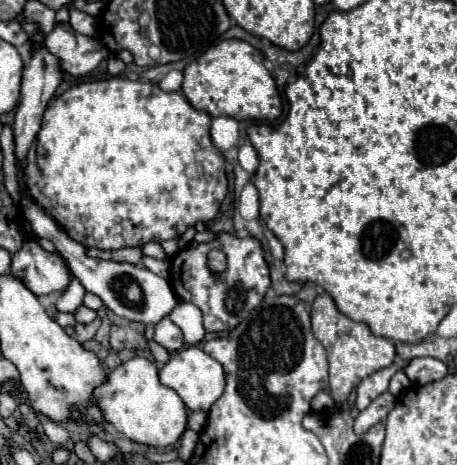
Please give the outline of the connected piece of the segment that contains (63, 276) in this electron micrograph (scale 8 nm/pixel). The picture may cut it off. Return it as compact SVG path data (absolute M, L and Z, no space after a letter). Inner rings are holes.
M26 241L18 253L12 255L12 275L20 279L34 295L50 295L50 293L62 293L70 285L70 271L66 267L66 261L58 253L44 251L36 241Z

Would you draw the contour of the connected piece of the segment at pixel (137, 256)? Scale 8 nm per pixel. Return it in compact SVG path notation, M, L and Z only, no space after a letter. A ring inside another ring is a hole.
M124 247L124 249L116 249L116 251L88 249L88 255L92 255L92 257L102 257L102 259L110 259L110 261L140 263L140 259L142 259L142 249L140 249L140 247Z

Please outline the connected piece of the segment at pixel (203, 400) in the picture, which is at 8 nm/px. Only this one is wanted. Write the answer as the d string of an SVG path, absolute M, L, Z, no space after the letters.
M186 347L186 349L174 351L170 361L160 369L160 381L166 387L174 389L190 411L198 411L198 409L208 411L212 403L220 399L226 385L222 365L216 359L212 359L208 353L204 353L200 347Z

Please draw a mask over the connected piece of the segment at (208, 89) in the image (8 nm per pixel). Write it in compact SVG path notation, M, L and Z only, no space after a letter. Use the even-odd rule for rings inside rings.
M240 39L220 41L208 49L196 61L184 69L182 93L200 111L218 117L228 115L236 121L246 119L276 119L282 113L280 95L268 69L264 67L264 55Z

